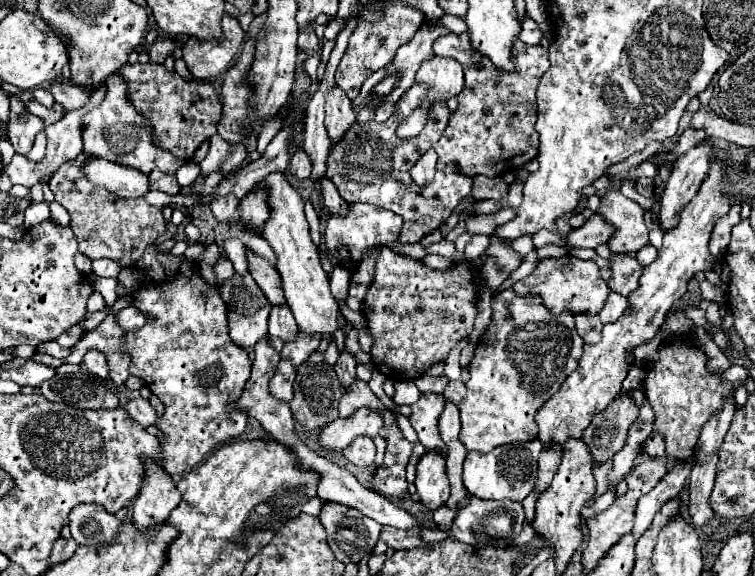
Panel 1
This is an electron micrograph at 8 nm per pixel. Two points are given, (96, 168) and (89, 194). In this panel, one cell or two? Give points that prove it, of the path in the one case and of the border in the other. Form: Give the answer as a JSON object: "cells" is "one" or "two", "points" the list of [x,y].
{"cells":"two","points":[[89,181],[93,185],[102,187],[125,199],[143,197]]}

